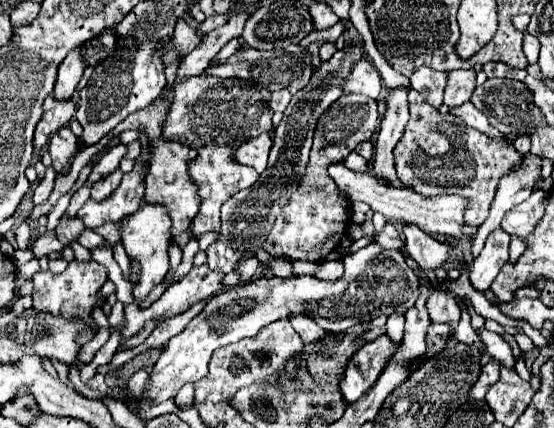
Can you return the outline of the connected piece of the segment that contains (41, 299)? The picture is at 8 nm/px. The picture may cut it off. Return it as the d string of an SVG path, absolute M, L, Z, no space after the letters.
M73 259L67 269L59 275L53 275L49 269L41 269L33 275L33 309L41 311L41 313L51 313L51 315L59 315L59 317L77 317L85 323L85 329L81 331L81 335L77 335L79 345L85 345L87 341L91 341L97 333L97 325L91 317L91 311L95 307L101 305L101 297L99 297L99 289L105 285L107 281L107 269L95 261L89 263L81 263L77 259Z

